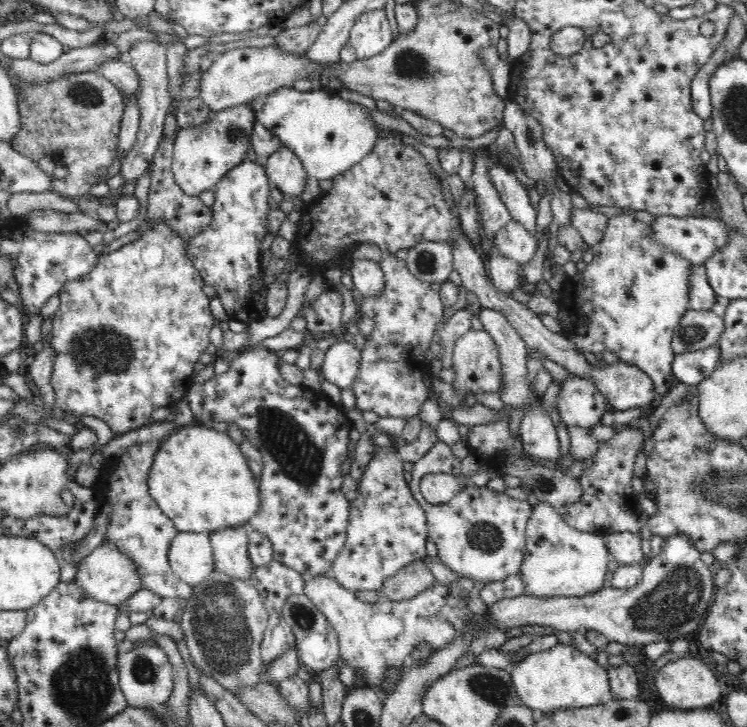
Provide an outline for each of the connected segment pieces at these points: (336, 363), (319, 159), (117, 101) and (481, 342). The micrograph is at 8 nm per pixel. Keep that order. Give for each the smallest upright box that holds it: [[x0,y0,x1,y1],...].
[[320,341,361,389],[254,87,382,180],[9,71,128,197],[452,329,503,399]]

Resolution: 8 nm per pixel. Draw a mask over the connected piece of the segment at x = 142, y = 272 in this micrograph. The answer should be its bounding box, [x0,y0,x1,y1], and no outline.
[50,221,214,436]

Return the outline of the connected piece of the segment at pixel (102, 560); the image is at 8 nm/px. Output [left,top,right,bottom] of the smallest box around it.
[73,543,143,605]

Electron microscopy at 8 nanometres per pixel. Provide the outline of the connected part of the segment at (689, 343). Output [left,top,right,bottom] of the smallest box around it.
[672,309,725,354]

